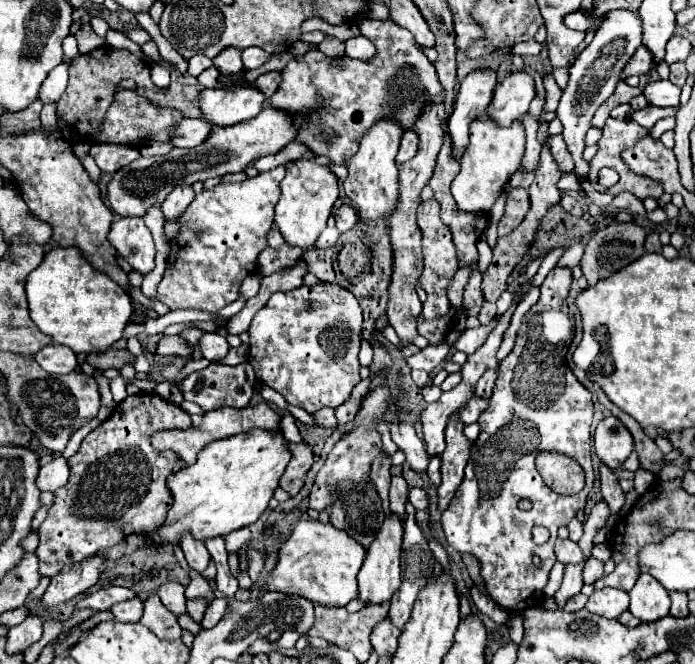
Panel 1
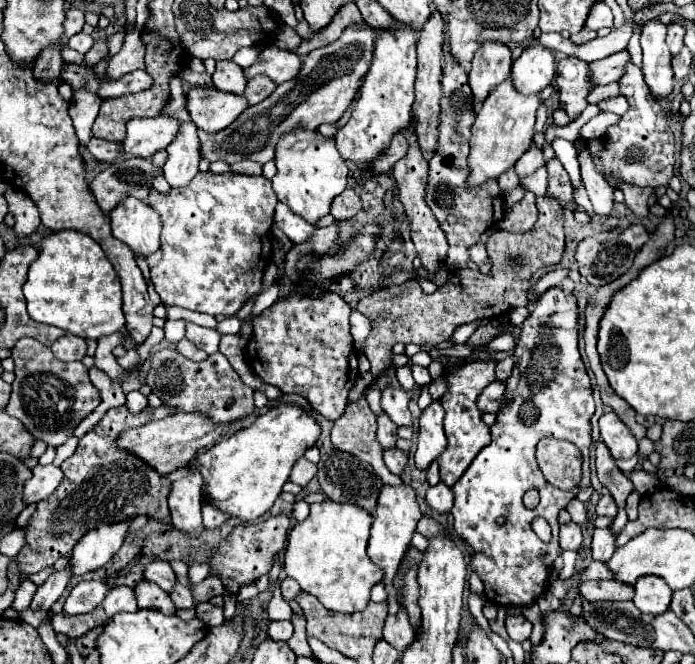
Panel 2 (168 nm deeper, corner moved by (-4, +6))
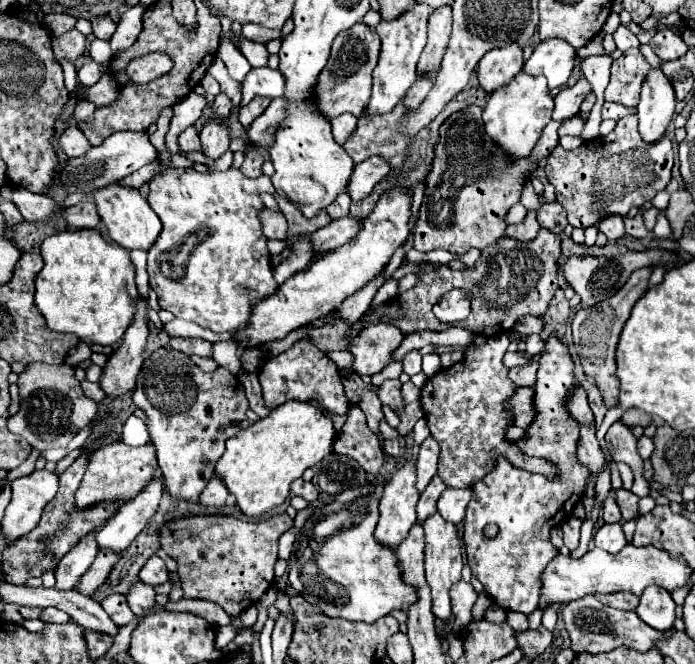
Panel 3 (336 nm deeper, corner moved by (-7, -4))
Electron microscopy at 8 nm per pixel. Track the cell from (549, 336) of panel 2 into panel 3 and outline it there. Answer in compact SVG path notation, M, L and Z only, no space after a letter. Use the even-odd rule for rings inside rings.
M551 336L545 348L547 350L539 360L541 368L535 382L537 416L533 426L527 430L527 438L519 440L517 446L527 456L551 462L557 468L559 476L549 480L541 474L513 468L507 460L499 460L493 472L471 486L473 498L467 506L465 516L463 540L473 576L479 578L485 590L505 612L531 614L533 610L537 610L539 576L545 564L549 564L551 556L555 556L557 552L557 548L549 542L549 530L571 516L575 504L585 496L585 482L589 476L589 470L579 464L575 456L579 424L565 408L565 400L577 384L577 378L573 374L573 360L567 352L567 346L557 336ZM489 522L495 522L499 526L495 538L487 538L483 534L483 528Z

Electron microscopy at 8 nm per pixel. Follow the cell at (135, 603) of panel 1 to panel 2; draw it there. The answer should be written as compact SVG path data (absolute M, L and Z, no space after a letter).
M120 586L120 588L112 588L108 592L108 596L102 602L104 612L108 614L108 618L112 618L118 612L138 612L138 604L136 604L136 594L130 586Z

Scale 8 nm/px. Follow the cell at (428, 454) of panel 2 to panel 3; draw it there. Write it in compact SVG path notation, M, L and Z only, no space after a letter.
M427 438L421 444L419 450L419 460L417 460L417 490L423 492L431 478L437 474L437 462L439 462L439 446L435 440Z

